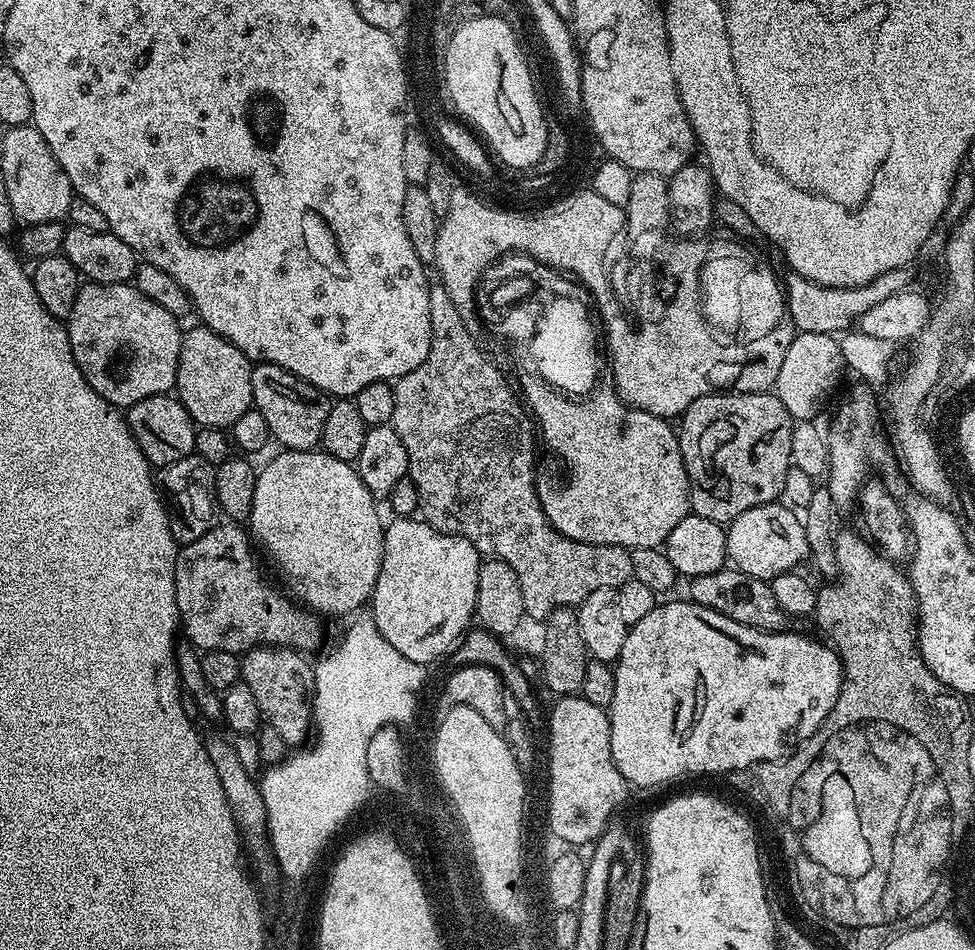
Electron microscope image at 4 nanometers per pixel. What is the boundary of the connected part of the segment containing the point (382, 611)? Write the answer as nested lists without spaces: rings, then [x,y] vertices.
[[[396,518],[384,529],[384,553],[380,573],[372,591],[370,615],[382,638],[410,662],[431,666],[439,656],[447,657],[454,645],[469,631],[476,614],[480,551],[466,538],[431,528],[423,518]]]

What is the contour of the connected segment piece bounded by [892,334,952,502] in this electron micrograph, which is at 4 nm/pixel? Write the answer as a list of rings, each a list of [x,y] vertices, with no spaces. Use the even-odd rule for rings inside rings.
[[[927,335],[919,339],[916,343],[916,353],[912,356],[912,361],[905,368],[904,373],[892,384],[892,412],[896,422],[896,438],[900,442],[900,452],[904,458],[904,464],[908,467],[908,476],[913,484],[921,491],[923,497],[937,502],[948,502],[952,500],[946,493],[946,482],[934,476],[935,453],[933,446],[928,446],[930,434],[921,432],[916,427],[915,412],[920,407],[921,401],[926,394],[935,387],[940,378],[940,374],[946,363],[944,356],[944,340],[940,336]]]

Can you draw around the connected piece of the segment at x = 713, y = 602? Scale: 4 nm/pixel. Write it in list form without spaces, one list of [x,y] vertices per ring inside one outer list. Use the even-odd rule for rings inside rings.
[[[725,566],[714,574],[693,576],[687,584],[686,596],[693,604],[706,606],[706,610],[714,610],[718,614],[726,614],[726,618],[734,618],[734,622],[742,622],[742,626],[761,628],[764,632],[782,632],[789,627],[790,617],[782,610],[782,606],[778,606],[778,598],[774,598],[769,581]]]

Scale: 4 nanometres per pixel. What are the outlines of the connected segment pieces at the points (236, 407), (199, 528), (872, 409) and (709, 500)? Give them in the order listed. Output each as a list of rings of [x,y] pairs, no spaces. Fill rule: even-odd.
[[[195,326],[183,333],[178,354],[178,374],[176,375],[175,395],[186,406],[190,418],[201,428],[231,429],[242,414],[253,407],[250,378],[253,361],[238,350],[226,338],[214,330]]]
[[[193,454],[178,458],[178,462],[170,462],[165,468],[159,469],[158,487],[166,501],[170,530],[177,545],[183,546],[202,538],[202,534],[206,534],[217,523],[216,469],[203,457]]]
[[[860,386],[849,394],[848,400],[840,404],[836,417],[832,420],[828,449],[830,462],[826,473],[826,487],[832,503],[837,509],[844,510],[848,503],[857,499],[861,485],[869,479],[875,464],[880,464],[888,456],[888,444],[884,441],[884,432],[879,428],[880,408],[876,405],[876,396],[871,387]]]
[[[716,390],[698,398],[678,420],[678,439],[688,475],[688,507],[691,515],[729,525],[746,510],[780,500],[786,474],[792,467],[790,434],[793,418],[775,391],[733,392]]]

